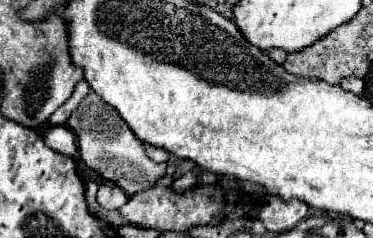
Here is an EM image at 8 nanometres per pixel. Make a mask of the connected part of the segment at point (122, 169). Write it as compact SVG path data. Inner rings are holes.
M89 92L85 100L79 104L79 108L71 114L67 126L77 134L79 140L79 152L83 162L97 170L105 180L115 182L119 188L123 188L129 196L135 196L141 190L149 190L157 184L159 178L165 176L167 164L153 162L143 144L135 138L135 134L127 128L125 120L113 110L109 104L105 104L95 92Z

